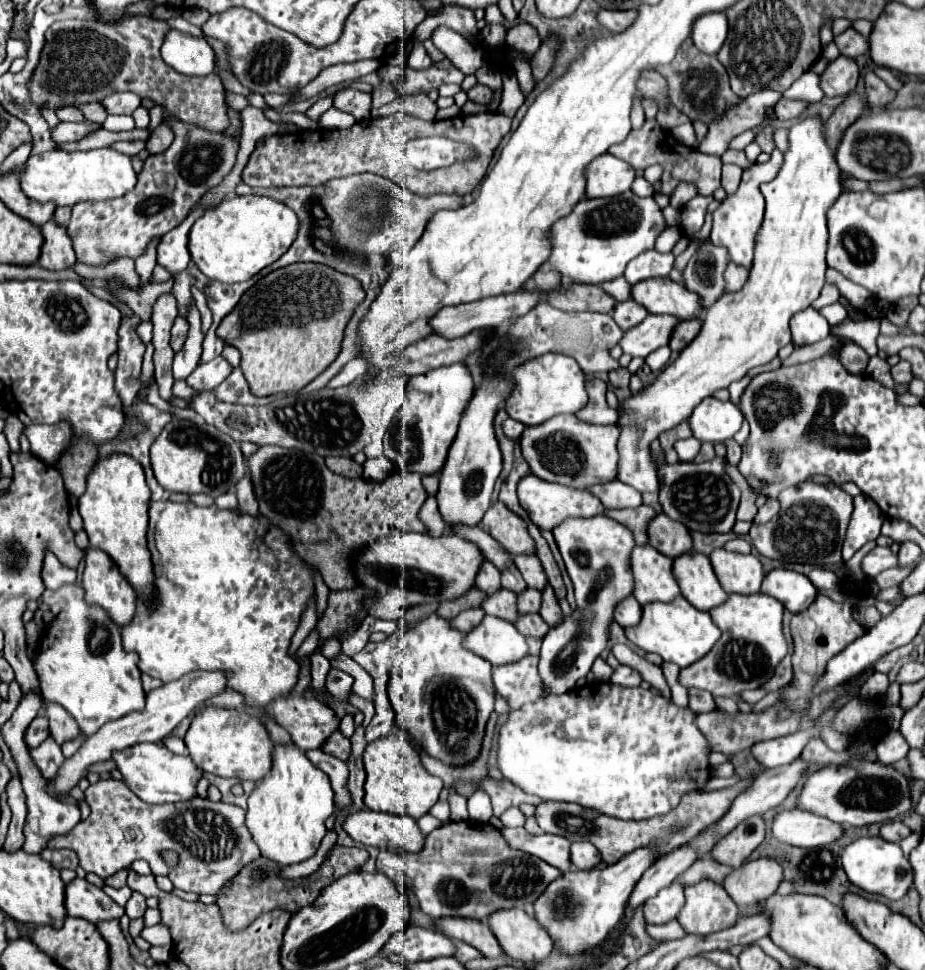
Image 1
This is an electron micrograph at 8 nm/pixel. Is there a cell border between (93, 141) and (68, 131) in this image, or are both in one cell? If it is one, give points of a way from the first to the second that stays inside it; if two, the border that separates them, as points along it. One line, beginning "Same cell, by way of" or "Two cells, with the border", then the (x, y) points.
Two cells, with the border (57, 145), (68, 142), (75, 142), (76, 140), (81, 140), (84, 136), (89, 135), (90, 132), (98, 131), (101, 127)

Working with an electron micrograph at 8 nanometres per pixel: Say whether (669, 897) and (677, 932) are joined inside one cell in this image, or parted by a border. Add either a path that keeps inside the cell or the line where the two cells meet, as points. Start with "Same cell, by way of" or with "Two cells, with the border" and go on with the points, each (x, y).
Two cells, with the border (645, 923), (660, 925), (665, 924), (670, 920), (677, 919)

